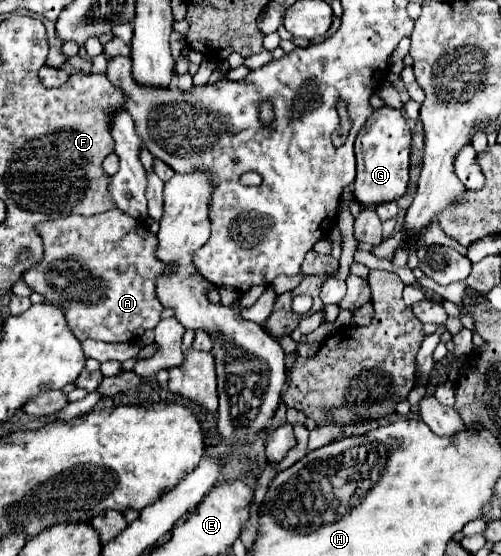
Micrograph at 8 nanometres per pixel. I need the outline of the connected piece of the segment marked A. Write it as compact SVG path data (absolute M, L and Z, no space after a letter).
M113 208L89 218L67 216L41 222L35 226L35 230L43 238L45 256L35 268L23 274L23 280L31 290L43 294L49 304L65 312L67 326L79 342L87 338L101 342L139 340L145 330L153 330L159 324L163 304L159 304L155 290L159 276L167 272L167 264L155 256L157 236L151 234L143 222L119 212L119 208Z

